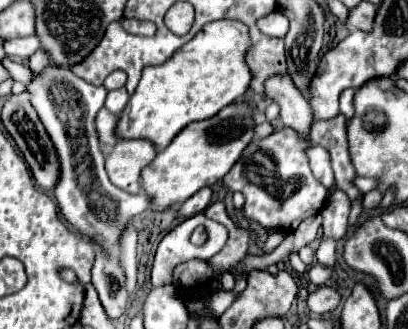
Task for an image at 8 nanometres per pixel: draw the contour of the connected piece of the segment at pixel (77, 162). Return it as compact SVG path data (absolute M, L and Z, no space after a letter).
M47 67L27 89L31 93L31 103L59 153L61 177L53 193L63 217L83 237L89 237L91 241L107 247L111 253L117 253L117 241L125 227L125 221L151 209L151 197L147 197L147 193L131 195L127 191L121 191L107 177L107 171L103 167L105 155L99 147L95 129L95 115L105 103L107 89L85 83L65 67Z

